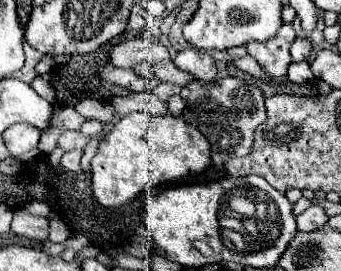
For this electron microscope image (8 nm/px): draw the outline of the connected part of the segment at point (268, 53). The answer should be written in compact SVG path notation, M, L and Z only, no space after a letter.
M282 25L276 33L276 37L268 39L268 41L250 41L246 43L246 51L248 55L252 55L262 67L264 71L268 71L274 77L284 77L286 69L290 65L290 45L296 39L294 27L292 25Z

